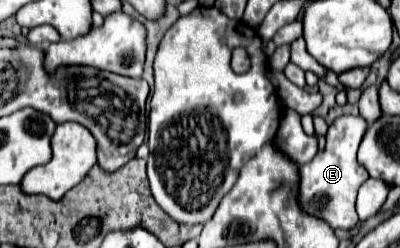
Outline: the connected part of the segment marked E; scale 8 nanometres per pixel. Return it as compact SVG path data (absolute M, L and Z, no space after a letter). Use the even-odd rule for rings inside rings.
M342 115L328 127L326 149L320 151L310 163L300 167L300 205L310 215L316 215L332 229L352 229L358 223L356 193L360 185L370 177L362 163L356 159L362 137L368 131L368 123L362 117Z

